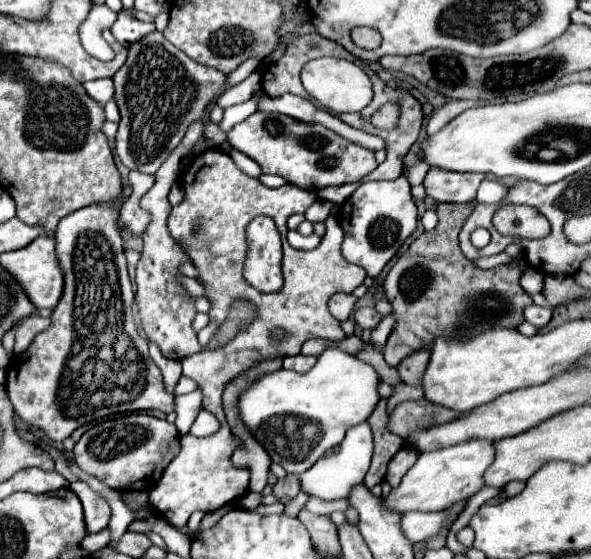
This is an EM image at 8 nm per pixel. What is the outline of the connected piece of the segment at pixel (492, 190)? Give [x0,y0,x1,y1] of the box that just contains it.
[478,178,508,204]

